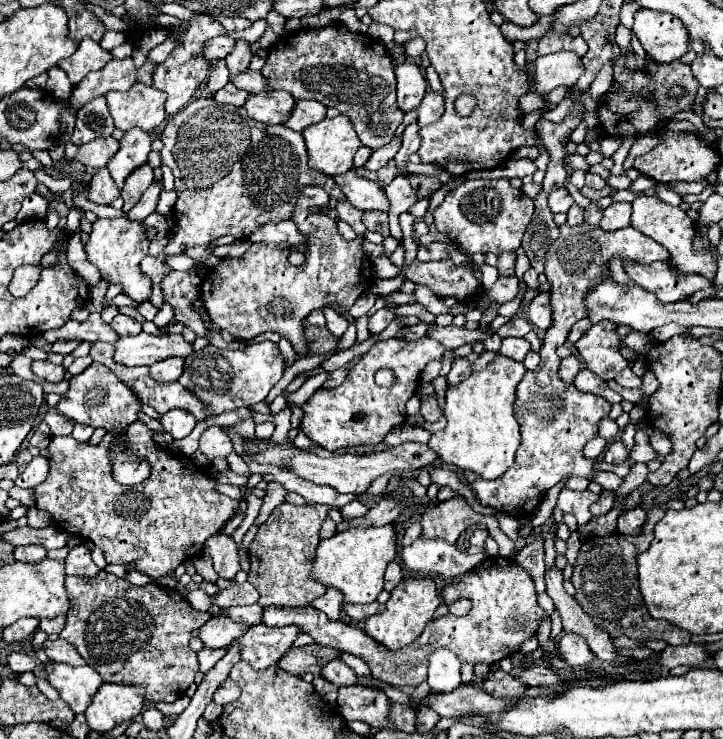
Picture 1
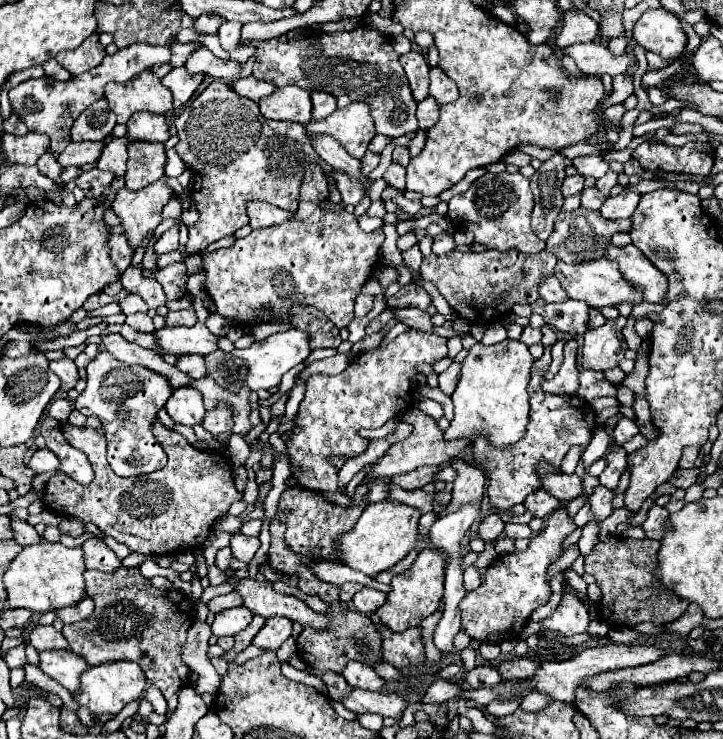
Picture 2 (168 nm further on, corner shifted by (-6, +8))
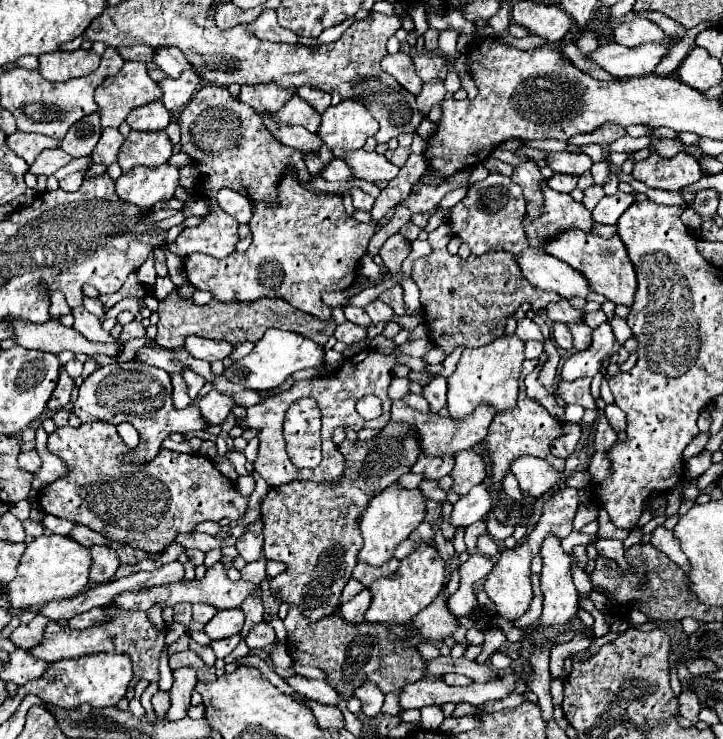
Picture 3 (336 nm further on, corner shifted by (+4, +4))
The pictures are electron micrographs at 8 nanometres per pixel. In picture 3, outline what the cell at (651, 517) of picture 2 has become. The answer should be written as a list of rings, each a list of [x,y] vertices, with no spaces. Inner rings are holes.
[[[658,527],[658,529],[652,533],[650,543],[652,543],[656,549],[660,549],[662,553],[666,553],[666,555],[668,555],[676,565],[680,565],[686,573],[690,573],[690,563],[688,563],[686,555],[682,553],[682,549],[680,549],[676,537],[672,535],[672,531],[668,531],[668,529],[664,529],[664,527]]]

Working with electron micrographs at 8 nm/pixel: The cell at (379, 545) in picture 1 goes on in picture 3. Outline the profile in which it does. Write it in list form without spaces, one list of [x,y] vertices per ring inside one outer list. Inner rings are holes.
[[[398,483],[384,489],[384,493],[376,495],[370,501],[366,513],[362,515],[360,529],[364,537],[364,547],[360,549],[358,559],[368,561],[368,565],[374,565],[374,567],[388,563],[388,559],[392,559],[396,545],[408,539],[408,535],[422,523],[424,513],[426,513],[426,497],[420,489],[406,489]]]

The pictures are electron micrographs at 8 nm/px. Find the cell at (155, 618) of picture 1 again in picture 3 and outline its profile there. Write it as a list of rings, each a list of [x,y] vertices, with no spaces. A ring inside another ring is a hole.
[[[114,605],[108,607],[110,613],[110,621],[92,629],[84,629],[84,631],[72,631],[68,627],[62,627],[56,621],[50,621],[48,627],[44,629],[44,637],[42,641],[28,649],[28,653],[32,653],[36,659],[42,661],[60,661],[60,659],[76,659],[80,655],[92,655],[92,653],[102,653],[102,651],[110,651],[110,653],[126,653],[132,659],[134,665],[134,677],[136,679],[146,679],[146,681],[158,681],[158,657],[164,649],[164,633],[156,631],[154,625],[150,623],[150,619],[146,617],[144,611],[122,611]]]

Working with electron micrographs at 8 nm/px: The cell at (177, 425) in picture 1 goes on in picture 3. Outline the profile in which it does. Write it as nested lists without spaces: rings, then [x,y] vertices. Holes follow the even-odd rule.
[[[172,375],[172,385],[174,385],[174,393],[172,393],[172,399],[174,399],[174,405],[176,409],[184,409],[192,403],[192,399],[188,397],[188,391],[186,391],[186,383],[182,379],[182,375]]]

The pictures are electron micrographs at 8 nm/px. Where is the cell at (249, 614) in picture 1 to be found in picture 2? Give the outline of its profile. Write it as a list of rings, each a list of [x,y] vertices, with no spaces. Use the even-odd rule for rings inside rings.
[[[232,591],[232,593],[226,593],[226,595],[220,595],[216,599],[212,599],[208,603],[208,609],[212,613],[220,613],[224,609],[230,609],[230,607],[242,607],[244,605],[244,599],[242,595],[238,595],[238,591]]]

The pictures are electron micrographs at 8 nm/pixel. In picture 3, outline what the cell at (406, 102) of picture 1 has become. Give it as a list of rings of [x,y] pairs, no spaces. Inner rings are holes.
[[[402,51],[400,53],[394,53],[394,55],[386,55],[382,59],[382,69],[386,73],[390,73],[406,91],[410,91],[414,95],[420,93],[422,81],[420,81],[420,77],[414,71],[414,65],[412,65],[410,55],[406,55]]]

